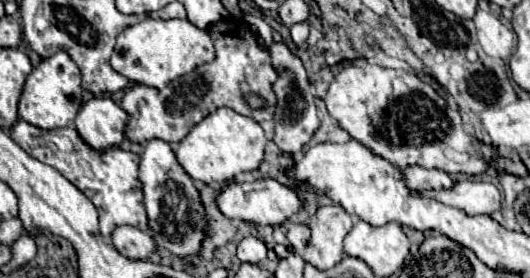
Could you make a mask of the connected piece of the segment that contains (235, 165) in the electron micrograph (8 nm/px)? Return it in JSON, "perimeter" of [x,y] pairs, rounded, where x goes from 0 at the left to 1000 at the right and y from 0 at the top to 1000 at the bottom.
{"perimeter":[[[415,385],[381,428],[381,442],[366,450],[362,471],[336,522],[328,522],[328,550],[336,565],[336,586],[362,644],[423,665],[457,615],[487,608],[498,572],[498,529],[498,471],[479,428],[453,414],[434,385]]]}

